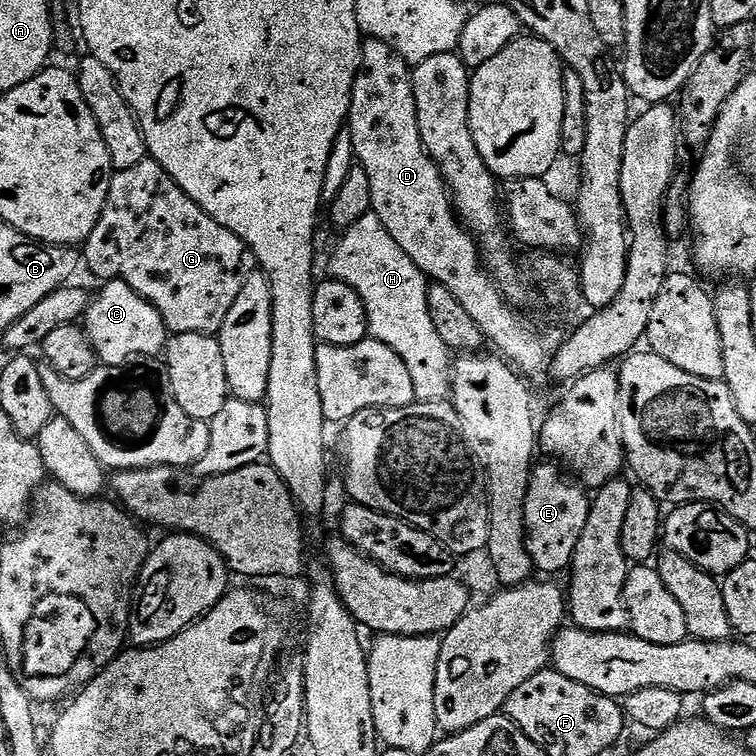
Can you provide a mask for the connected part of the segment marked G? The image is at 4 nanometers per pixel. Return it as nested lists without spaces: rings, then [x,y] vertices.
[[[151,158],[113,175],[98,226],[94,226],[90,238],[82,245],[82,260],[100,282],[121,280],[146,298],[146,302],[162,314],[162,322],[172,334],[219,333],[222,322],[226,322],[226,314],[230,314],[230,306],[234,306],[242,286],[246,286],[246,278],[250,278],[250,274],[258,268],[246,242],[242,242],[238,234],[230,234],[226,226],[218,226],[218,222],[214,222],[202,206],[194,203],[174,182],[174,178],[170,178],[170,174],[166,174],[166,170],[162,170],[162,166]]]

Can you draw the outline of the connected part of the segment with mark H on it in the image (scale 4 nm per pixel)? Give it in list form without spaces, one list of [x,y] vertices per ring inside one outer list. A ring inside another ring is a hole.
[[[370,211],[354,226],[343,229],[340,241],[332,252],[327,275],[342,282],[362,298],[368,319],[368,336],[382,342],[406,362],[410,379],[414,381],[417,404],[442,404],[452,394],[453,353],[438,338],[438,330],[430,318],[428,305],[428,277],[410,262],[406,250],[390,238],[390,230],[382,226],[382,218]]]

